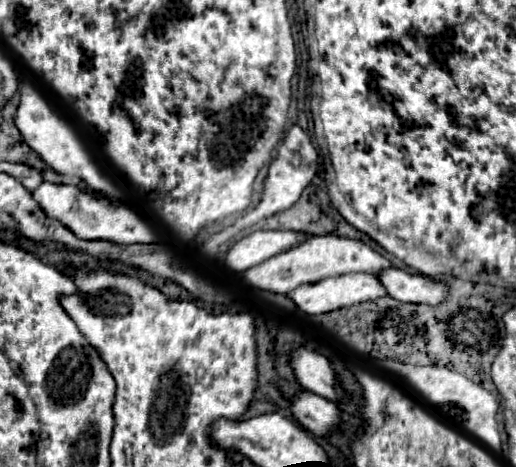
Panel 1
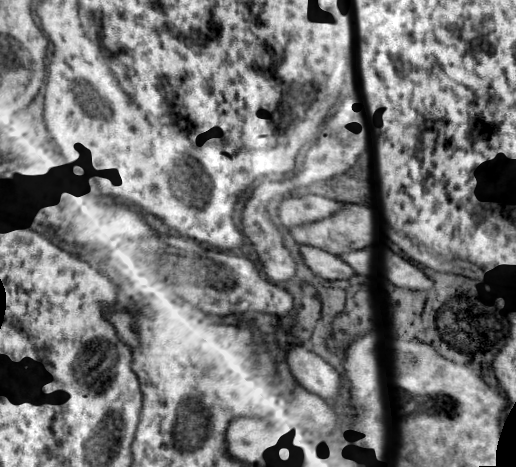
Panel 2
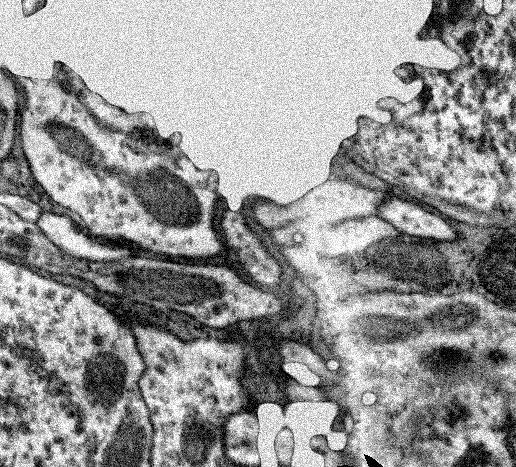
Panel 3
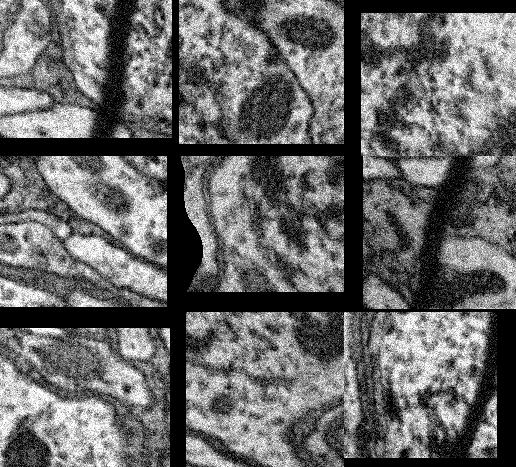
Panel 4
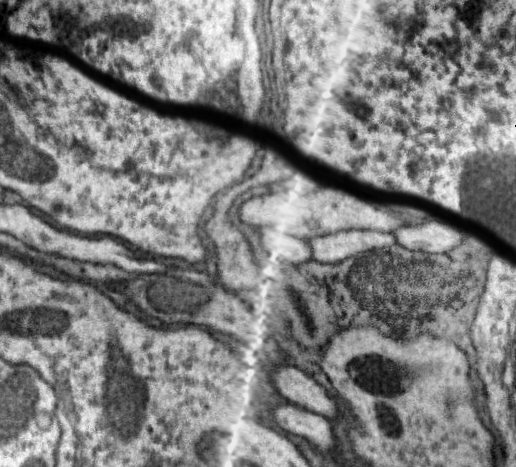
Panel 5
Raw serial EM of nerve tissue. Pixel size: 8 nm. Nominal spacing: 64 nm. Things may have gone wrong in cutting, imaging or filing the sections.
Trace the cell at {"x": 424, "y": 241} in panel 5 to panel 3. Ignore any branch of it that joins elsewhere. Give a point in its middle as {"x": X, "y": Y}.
{"x": 409, "y": 218}

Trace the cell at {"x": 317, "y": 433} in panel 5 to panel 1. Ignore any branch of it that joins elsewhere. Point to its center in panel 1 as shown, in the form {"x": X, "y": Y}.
{"x": 319, "y": 416}

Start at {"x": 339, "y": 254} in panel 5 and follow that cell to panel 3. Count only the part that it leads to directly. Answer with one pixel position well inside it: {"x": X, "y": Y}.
{"x": 354, "y": 236}

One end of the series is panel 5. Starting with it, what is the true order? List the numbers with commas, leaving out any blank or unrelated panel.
5, 4, 1, 2, 3

